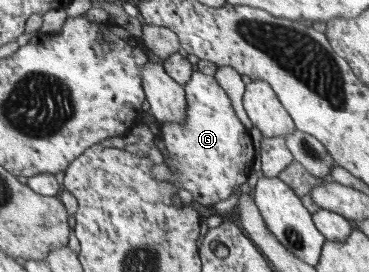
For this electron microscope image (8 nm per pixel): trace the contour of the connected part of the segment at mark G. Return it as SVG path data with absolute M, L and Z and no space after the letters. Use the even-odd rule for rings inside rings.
M195 69L185 89L188 108L186 121L161 122L157 143L165 165L178 179L172 184L189 191L195 202L213 206L217 201L229 199L239 185L250 183L257 151L247 126L239 121L231 99L213 75L205 75Z

